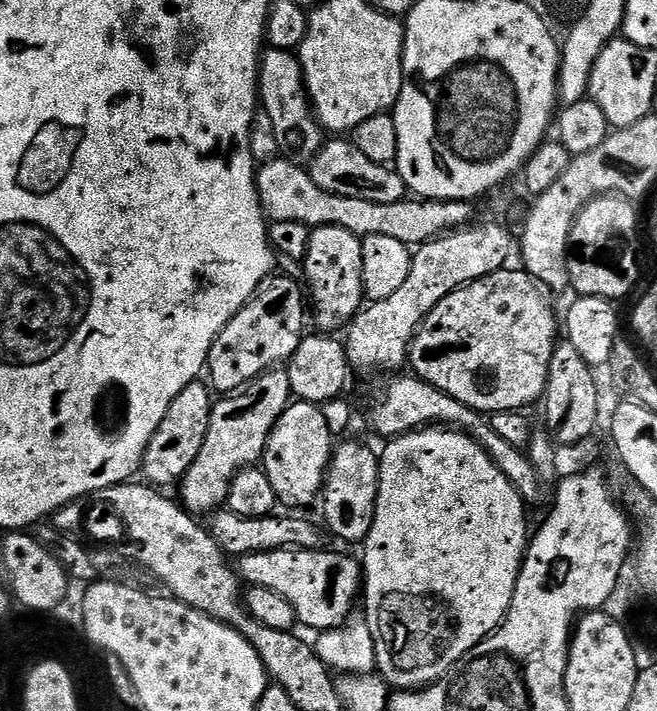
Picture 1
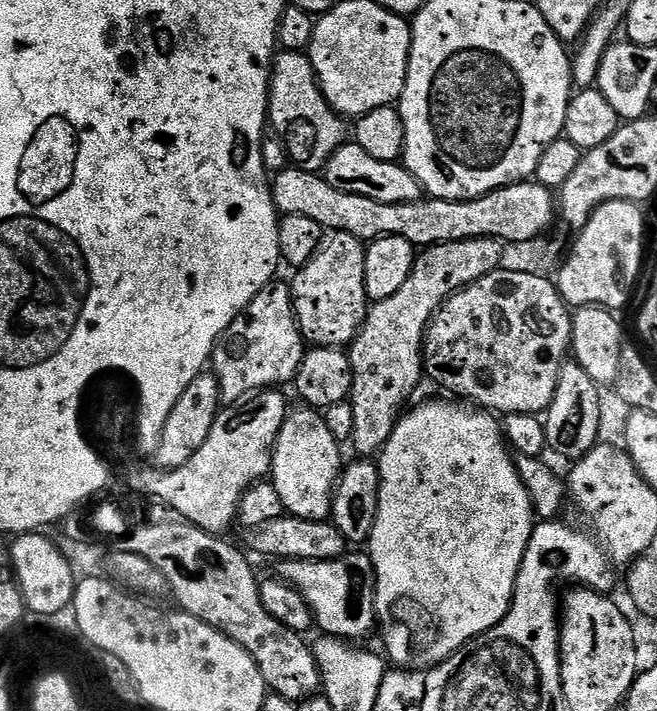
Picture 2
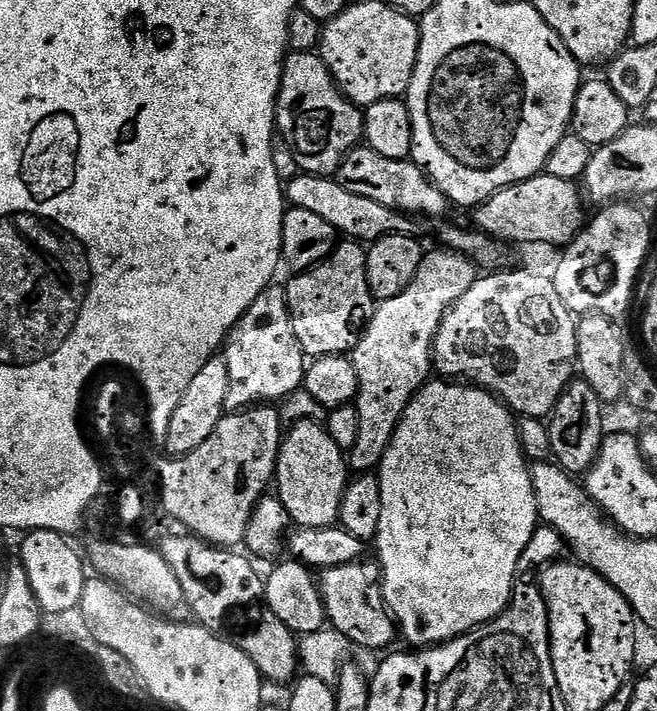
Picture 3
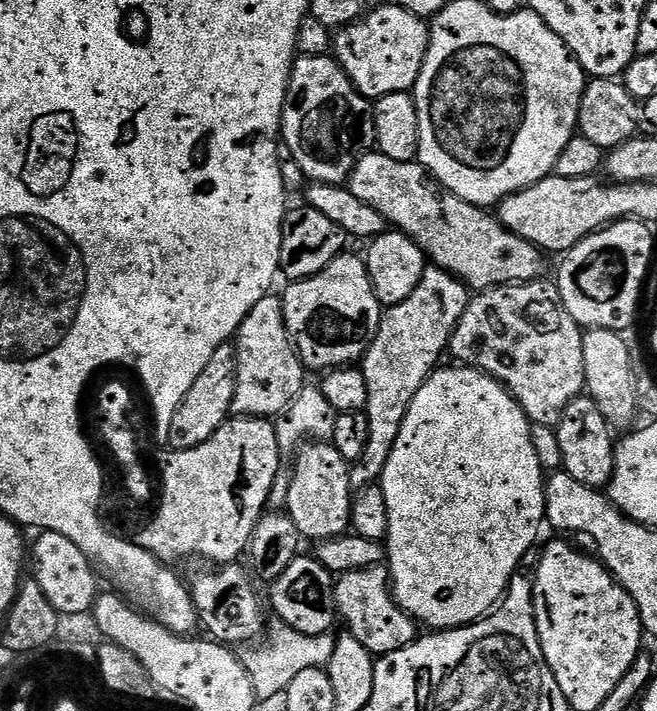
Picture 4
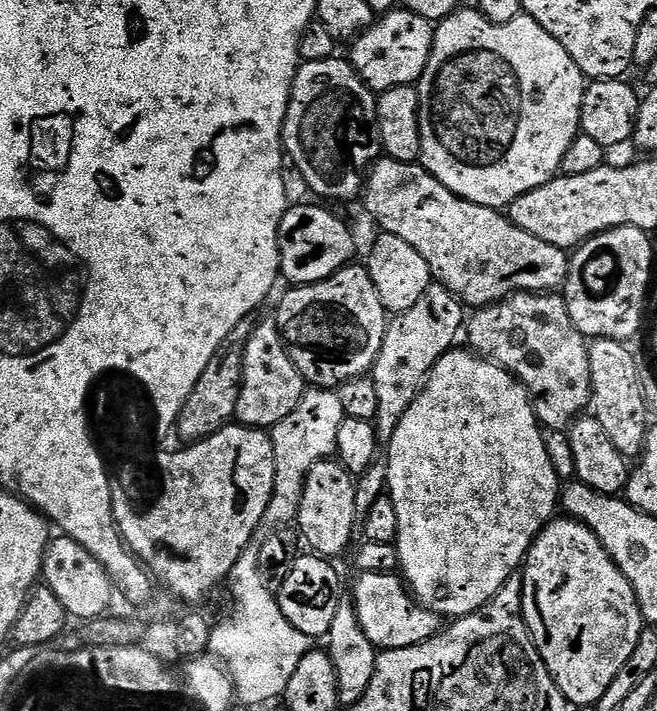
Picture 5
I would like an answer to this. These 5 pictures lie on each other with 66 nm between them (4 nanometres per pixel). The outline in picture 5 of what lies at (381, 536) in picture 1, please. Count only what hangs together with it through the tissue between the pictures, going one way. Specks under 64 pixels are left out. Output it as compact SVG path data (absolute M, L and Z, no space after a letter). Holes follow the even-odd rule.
M471 350L460 351L447 352L433 366L432 373L424 381L424 387L416 395L415 402L410 406L410 410L406 410L406 414L402 414L402 422L398 422L398 430L394 430L392 439L386 444L388 448L386 492L392 497L394 511L398 513L398 534L395 545L400 559L399 571L417 602L426 606L431 612L437 612L442 618L469 616L470 613L477 612L479 608L492 603L494 594L498 594L501 586L525 563L536 535L544 529L544 525L549 520L557 515L562 495L562 481L550 462L550 454L546 454L542 425L536 418L528 391L507 368Z

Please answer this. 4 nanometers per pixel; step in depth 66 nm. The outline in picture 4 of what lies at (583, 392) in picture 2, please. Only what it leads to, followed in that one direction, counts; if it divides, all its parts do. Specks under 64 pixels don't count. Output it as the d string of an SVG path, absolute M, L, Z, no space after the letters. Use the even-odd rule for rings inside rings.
M587 394L579 396L574 403L566 406L555 430L558 434L558 446L562 449L563 471L568 472L570 478L582 482L582 486L607 489L610 478L614 474L616 444L614 439L612 440L613 429L602 414L602 410L598 410L591 396Z

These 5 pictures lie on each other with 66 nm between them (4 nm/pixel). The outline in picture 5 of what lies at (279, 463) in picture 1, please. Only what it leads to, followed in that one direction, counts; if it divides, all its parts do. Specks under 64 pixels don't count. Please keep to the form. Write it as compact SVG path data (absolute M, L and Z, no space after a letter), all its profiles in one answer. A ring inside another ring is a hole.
M339 459L319 460L304 478L304 493L300 498L300 509L296 515L295 527L303 543L309 544L315 555L325 558L337 558L348 547L351 549L352 535L357 535L358 521L354 494L356 480L351 472L344 469Z

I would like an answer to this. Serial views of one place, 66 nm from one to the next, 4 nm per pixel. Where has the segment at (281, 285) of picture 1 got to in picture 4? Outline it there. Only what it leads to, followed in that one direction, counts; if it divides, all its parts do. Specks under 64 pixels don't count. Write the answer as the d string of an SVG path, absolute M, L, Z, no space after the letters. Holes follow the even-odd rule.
M269 294L246 314L234 337L236 354L236 389L231 415L275 418L298 398L306 383L306 369L284 321L284 302L279 295Z

